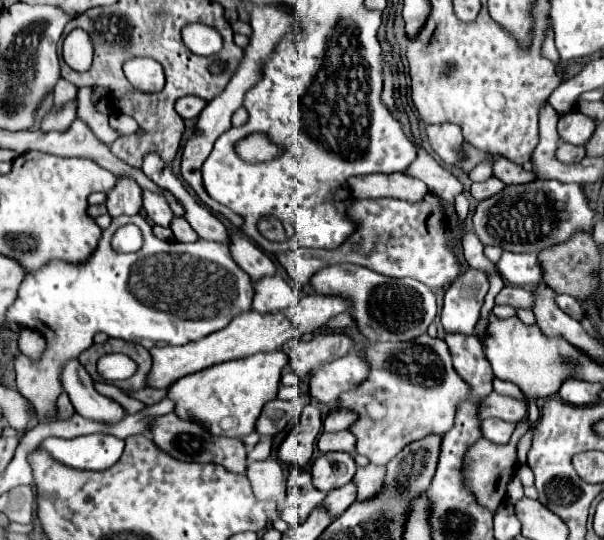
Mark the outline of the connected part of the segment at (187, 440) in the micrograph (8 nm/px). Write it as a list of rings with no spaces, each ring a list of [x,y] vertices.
[[[175,413],[157,417],[151,429],[153,441],[159,449],[167,451],[171,457],[181,461],[199,461],[199,463],[219,463],[225,469],[233,473],[245,473],[247,471],[247,457],[245,447],[241,439],[229,439],[229,437],[213,437],[207,429],[197,425],[195,421],[181,421]]]

